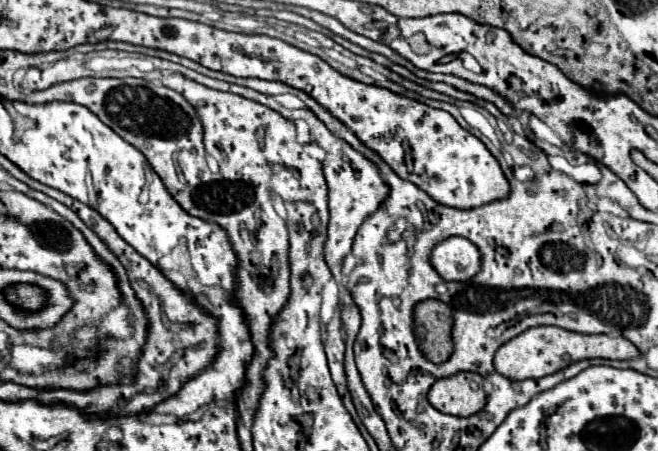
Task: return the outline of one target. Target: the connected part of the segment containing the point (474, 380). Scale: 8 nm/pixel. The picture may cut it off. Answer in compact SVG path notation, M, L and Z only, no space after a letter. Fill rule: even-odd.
M461 371L451 377L437 379L431 385L427 399L435 409L443 413L469 417L481 411L487 403L483 377L471 371Z

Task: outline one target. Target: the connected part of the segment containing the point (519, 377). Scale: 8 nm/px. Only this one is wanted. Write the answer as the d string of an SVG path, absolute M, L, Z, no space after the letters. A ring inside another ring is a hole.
M539 325L539 327L525 329L517 337L503 343L493 357L493 365L495 365L497 373L501 373L513 381L523 381L523 379L533 379L533 377L537 379L537 377L551 375L551 373L563 369L565 361L575 363L581 359L595 359L595 357L601 357L601 359L635 359L635 357L639 357L639 351L631 341L627 341L623 337L583 335L583 333L567 331L567 329L555 327L555 325Z

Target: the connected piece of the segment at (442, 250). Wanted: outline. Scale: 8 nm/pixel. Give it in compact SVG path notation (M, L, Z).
M449 237L431 249L431 265L445 281L467 281L479 271L479 249L463 237Z

